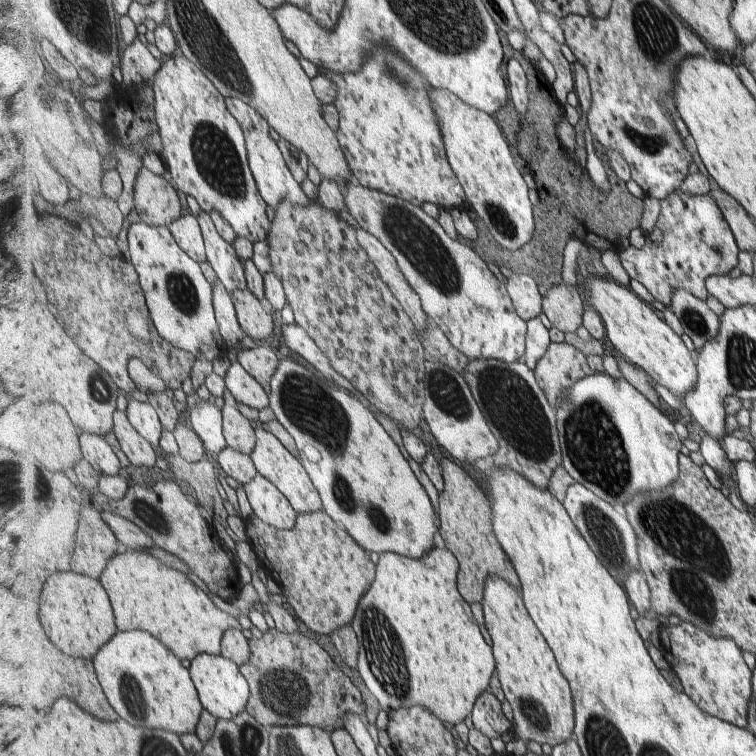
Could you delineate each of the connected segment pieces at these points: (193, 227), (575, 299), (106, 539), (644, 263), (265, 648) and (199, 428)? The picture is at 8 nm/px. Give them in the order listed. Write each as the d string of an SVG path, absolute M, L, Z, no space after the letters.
M187 214L175 220L170 224L169 228L174 233L174 237L183 248L185 252L193 260L205 262L208 260L206 251L206 240L202 233L202 226L200 225L198 217L195 218L193 214Z
M554 285L547 291L543 301L544 314L551 324L564 332L577 332L584 327L585 298L581 293L581 287L577 285Z
M85 505L80 514L77 539L77 556L73 558L73 570L100 580L104 570L123 546L107 524L102 513Z
M679 191L671 193L661 201L661 214L650 233L645 233L645 245L640 249L629 246L620 252L622 266L633 279L637 279L647 287L657 301L669 307L674 298L674 292L685 289L701 300L707 300L706 280L713 275L727 275L739 264L739 245L736 236L728 223L722 208L711 194L695 196Z
M274 628L269 629L261 638L251 638L250 647L251 660L240 668L250 681L251 696L247 710L261 724L270 728L277 725L313 725L332 733L344 728L347 715L357 713L365 716L361 690L315 640L301 633L284 634Z
M202 400L194 409L189 408L189 413L189 423L203 439L208 457L219 456L228 447L221 410L214 403Z

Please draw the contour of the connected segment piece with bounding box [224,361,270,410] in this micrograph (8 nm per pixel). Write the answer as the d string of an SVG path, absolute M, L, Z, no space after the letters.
M239 361L231 364L224 379L236 402L257 410L270 406L270 396L263 385Z

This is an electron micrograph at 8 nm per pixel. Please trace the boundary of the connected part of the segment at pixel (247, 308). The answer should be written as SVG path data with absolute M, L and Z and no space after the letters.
M249 288L234 290L232 299L236 306L242 329L254 340L273 343L275 320L262 300Z

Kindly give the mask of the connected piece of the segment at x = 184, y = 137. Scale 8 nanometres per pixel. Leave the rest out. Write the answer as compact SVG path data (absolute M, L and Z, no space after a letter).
M177 52L173 54L171 58L165 60L162 67L159 69L157 76L154 78L154 89L155 89L155 104L154 109L156 112L156 123L158 124L158 132L161 136L163 155L165 157L165 165L170 172L172 177L171 182L178 190L182 191L184 194L189 194L197 200L198 204L201 206L202 211L207 211L211 213L213 211L220 212L230 223L231 226L236 230L239 237L245 237L252 243L259 241L265 241L268 238L268 232L270 231L273 216L271 213L271 208L267 204L267 201L263 198L262 192L259 190L258 183L254 177L254 172L252 168L249 168L249 160L247 160L247 150L245 150L245 136L243 136L243 130L239 126L239 121L227 110L225 106L225 97L223 93L211 82L211 79L207 76L207 73L199 68L196 64L193 64L192 60L189 60L182 52Z

